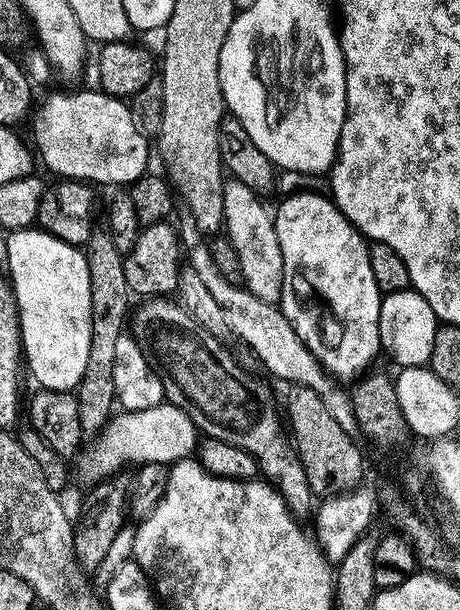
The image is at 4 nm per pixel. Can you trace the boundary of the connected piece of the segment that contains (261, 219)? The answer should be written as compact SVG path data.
M231 177L224 181L224 234L230 239L232 248L240 260L240 272L243 273L242 281L252 296L260 296L260 300L277 303L282 296L282 277L284 276L284 256L280 256L280 240L276 240L274 227L274 214L266 211L266 206L261 202L259 191L248 188L240 179Z

